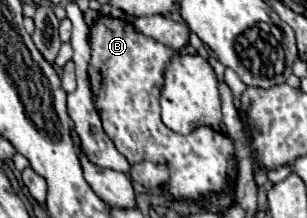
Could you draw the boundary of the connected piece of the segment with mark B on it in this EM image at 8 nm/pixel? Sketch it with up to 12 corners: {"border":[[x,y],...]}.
{"border":[[100,16],[90,86],[104,130],[130,164],[170,168],[194,202],[238,170],[232,140],[184,136],[160,120],[172,50]]}

